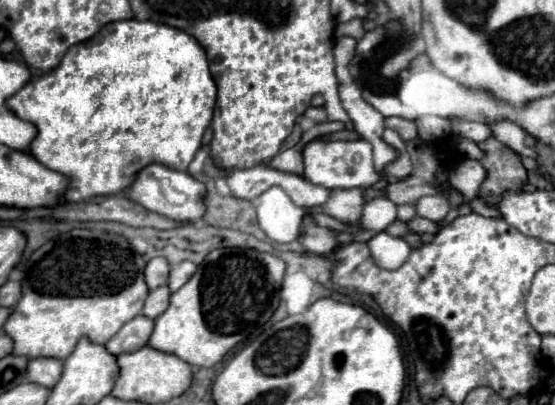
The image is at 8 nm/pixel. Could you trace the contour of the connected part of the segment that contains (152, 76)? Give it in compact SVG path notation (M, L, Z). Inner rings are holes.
M126 19L126 21L116 21L116 23L110 23L110 25L102 27L90 41L72 45L68 49L68 53L64 55L62 63L54 71L50 71L48 75L42 75L40 79L30 81L20 91L18 99L22 101L22 107L24 107L24 113L26 113L24 119L32 121L38 127L38 131L40 131L38 139L34 139L30 144L32 155L42 165L46 165L48 169L56 169L56 171L68 175L72 179L72 185L68 187L64 197L70 203L80 203L80 201L88 201L88 199L92 199L96 195L116 195L116 193L122 193L124 187L128 187L128 183L132 183L132 175L136 175L136 171L140 171L140 167L146 167L148 163L164 163L164 165L168 165L172 169L186 171L188 163L194 159L196 151L202 145L202 135L204 135L206 127L212 121L212 113L214 113L214 105L216 105L216 83L214 83L212 75L210 75L206 49L194 37L190 37L186 31L170 27L170 25L154 23L154 21Z

